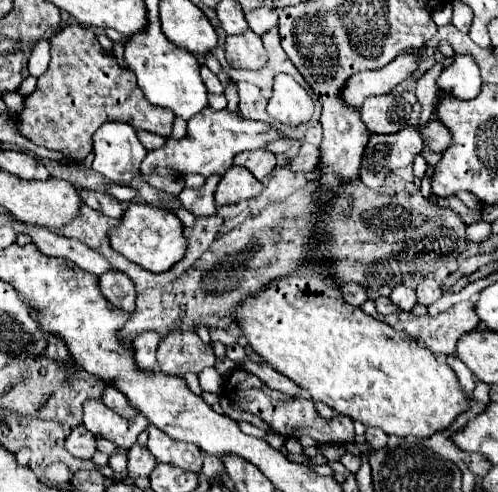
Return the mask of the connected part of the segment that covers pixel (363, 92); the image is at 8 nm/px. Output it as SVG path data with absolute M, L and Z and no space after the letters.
M402 52L394 62L382 66L382 70L366 70L354 74L354 78L350 78L350 82L346 82L342 90L342 100L346 102L346 106L354 106L356 110L360 110L366 98L390 94L394 86L414 70L414 52Z

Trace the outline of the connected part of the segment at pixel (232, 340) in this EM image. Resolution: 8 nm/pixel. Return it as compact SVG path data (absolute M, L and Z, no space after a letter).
M214 329L210 332L211 342L217 342L224 344L226 347L230 345L234 345L237 342L237 338L229 335L223 329Z

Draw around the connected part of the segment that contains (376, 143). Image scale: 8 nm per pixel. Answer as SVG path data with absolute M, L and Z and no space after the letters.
M406 126L394 134L372 134L362 156L360 180L370 190L380 190L386 176L414 162L422 152L422 138L416 126Z

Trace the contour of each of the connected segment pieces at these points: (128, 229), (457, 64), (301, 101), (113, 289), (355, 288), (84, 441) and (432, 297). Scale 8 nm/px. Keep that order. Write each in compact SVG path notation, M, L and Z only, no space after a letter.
M132 202L128 206L120 226L110 230L110 244L116 252L150 272L164 272L180 262L180 258L186 254L186 238L180 218L166 208L158 208L146 202Z
M460 54L454 58L452 66L448 66L440 78L438 78L438 88L448 90L460 100L470 100L480 94L482 86L482 76L478 70L478 62L474 62L474 56Z
M278 74L274 78L274 92L268 102L270 118L284 124L308 122L314 112L312 96L288 74Z
M108 270L106 274L100 276L100 290L102 290L102 296L112 304L112 306L118 306L126 312L132 312L134 310L134 296L136 296L136 290L134 290L134 284L132 280L118 272L118 270Z
M344 284L342 286L342 296L348 304L352 306L362 306L368 300L368 290L358 284Z
M76 426L66 438L66 450L76 458L92 458L96 452L96 434L90 434L86 426Z
M424 278L424 280L418 284L418 288L416 288L416 296L418 296L418 304L430 306L430 304L434 304L434 302L442 296L442 292L440 292L440 286L438 286L436 280Z

